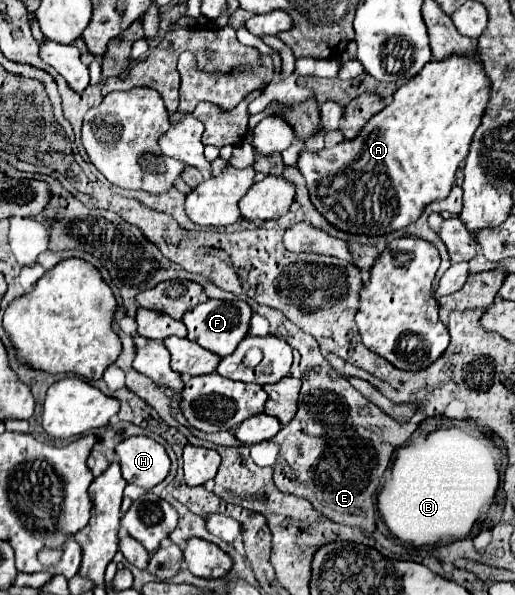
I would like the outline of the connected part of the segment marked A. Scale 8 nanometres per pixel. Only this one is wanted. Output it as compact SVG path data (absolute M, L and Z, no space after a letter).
M449 56L441 62L431 60L415 78L397 88L391 104L375 114L353 140L343 140L335 148L301 152L299 172L305 178L311 204L329 224L347 234L385 236L417 222L427 204L443 200L455 180L459 164L467 158L473 132L481 124L489 100L489 80L483 64L475 56Z

